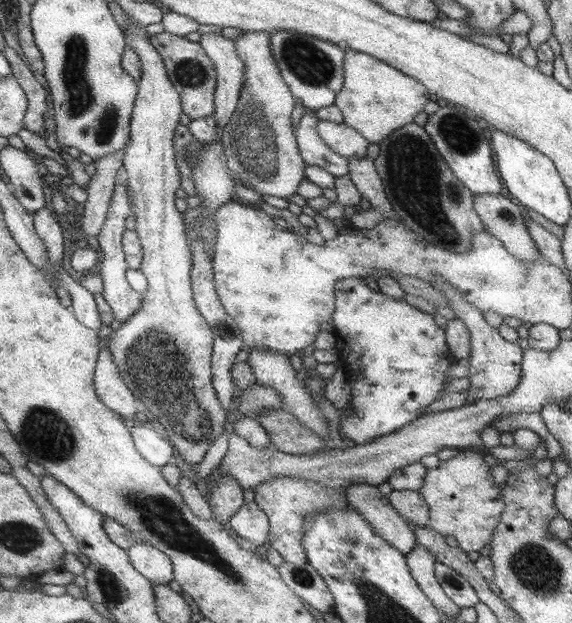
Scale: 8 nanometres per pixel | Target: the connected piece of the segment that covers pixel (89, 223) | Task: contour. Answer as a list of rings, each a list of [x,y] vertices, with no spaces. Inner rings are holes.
[[[120,151],[108,154],[97,161],[98,174],[92,177],[89,184],[89,198],[85,204],[81,228],[90,243],[94,243],[106,221],[116,181],[123,172],[123,158]]]

